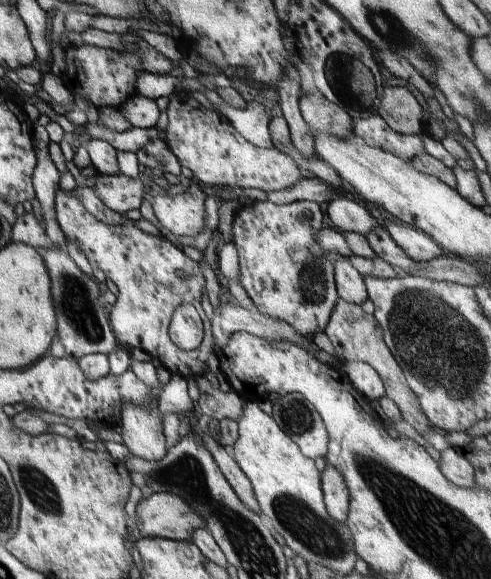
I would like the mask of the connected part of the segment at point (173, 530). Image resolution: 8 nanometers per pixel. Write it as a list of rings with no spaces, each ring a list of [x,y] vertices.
[[[173,492],[155,493],[149,497],[149,499],[143,501],[141,500],[137,505],[136,512],[137,528],[134,533],[139,532],[141,537],[161,536],[172,540],[191,542],[193,541],[195,530],[198,530],[199,528],[207,529],[206,519],[199,512],[197,512],[196,509],[193,509],[193,506],[188,504],[188,501],[185,501],[185,499],[181,498],[180,495]]]

